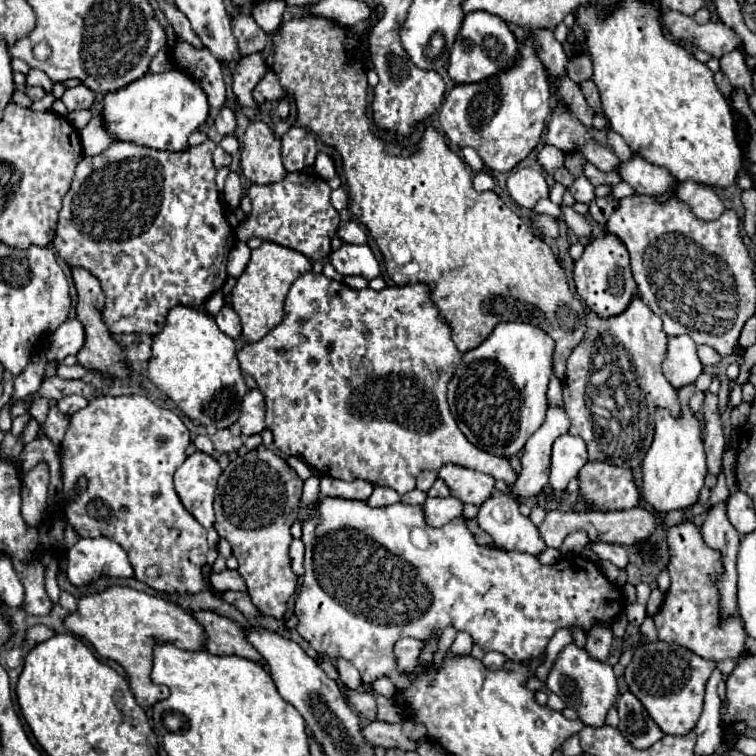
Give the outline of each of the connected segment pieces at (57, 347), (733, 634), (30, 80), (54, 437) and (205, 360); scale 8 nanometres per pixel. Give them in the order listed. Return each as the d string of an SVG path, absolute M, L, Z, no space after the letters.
M66 320L56 332L50 336L50 346L48 346L48 360L62 362L68 354L78 354L78 350L84 344L84 328L78 320Z
M692 522L672 526L668 532L670 546L670 590L664 598L660 612L654 616L658 640L678 642L706 660L720 662L724 658L736 658L744 652L746 630L734 616L720 624L718 618L718 592L714 590L714 576L722 572L722 560L716 550L710 550L700 536L700 530Z
M30 70L28 76L26 76L26 86L40 86L46 92L52 92L54 82L48 78L46 72L42 72L42 70Z
M52 404L50 406L50 412L48 412L48 416L46 416L46 420L44 420L42 426L44 426L46 436L58 446L62 442L62 438L64 438L64 432L68 428L68 422L66 422L66 416L58 410L58 406Z
M176 306L166 316L166 326L154 336L148 366L150 380L176 402L178 410L206 428L228 428L240 416L246 384L236 360L234 340L222 334L212 316Z

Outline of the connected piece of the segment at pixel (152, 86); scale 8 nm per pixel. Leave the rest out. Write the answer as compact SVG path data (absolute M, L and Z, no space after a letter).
M170 70L162 74L146 74L130 86L106 94L102 116L114 138L156 150L180 152L186 148L188 136L208 120L208 108L204 90L182 70Z

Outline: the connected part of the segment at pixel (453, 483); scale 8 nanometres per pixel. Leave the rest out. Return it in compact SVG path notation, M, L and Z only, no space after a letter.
M444 464L438 472L438 478L446 482L452 496L456 496L466 504L478 504L478 506L492 496L494 482L496 482L488 474L464 466L456 466L456 464Z

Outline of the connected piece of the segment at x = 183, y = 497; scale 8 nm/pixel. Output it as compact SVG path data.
M194 452L174 474L174 486L182 506L204 526L214 524L214 492L222 474L218 462L202 452Z

